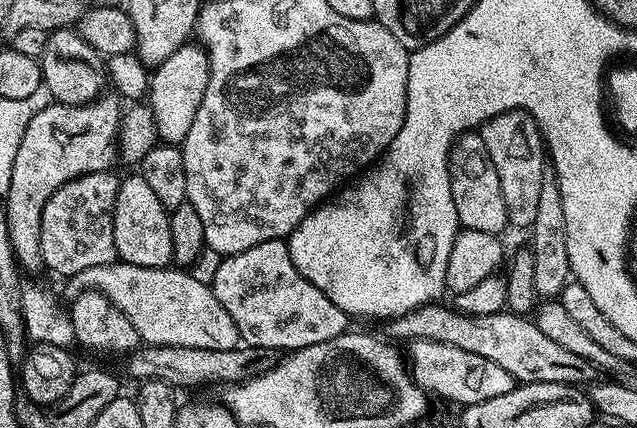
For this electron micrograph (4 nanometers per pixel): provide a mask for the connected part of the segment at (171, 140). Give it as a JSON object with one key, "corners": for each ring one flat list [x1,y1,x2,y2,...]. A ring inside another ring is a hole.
{"corners":[[189,42,182,45,166,62,155,65,150,76,150,87,146,103,152,109,154,122,158,126,160,140,166,144,183,145,190,126,194,126,194,114,202,106,202,94,206,94,206,82,210,82,208,54,199,43]]}

